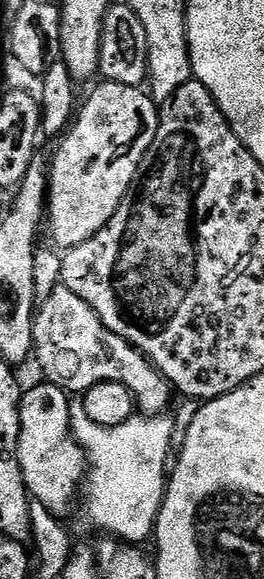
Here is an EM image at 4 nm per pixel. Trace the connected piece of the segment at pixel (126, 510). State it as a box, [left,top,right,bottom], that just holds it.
[70,400,162,545]

